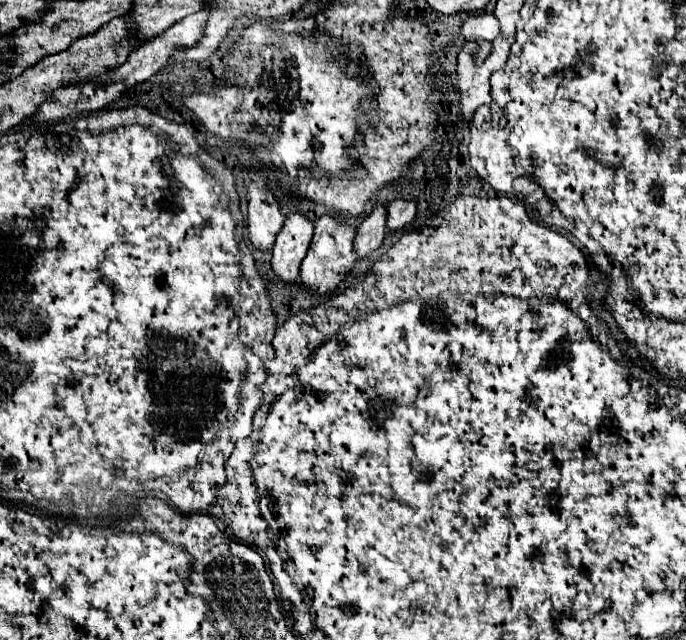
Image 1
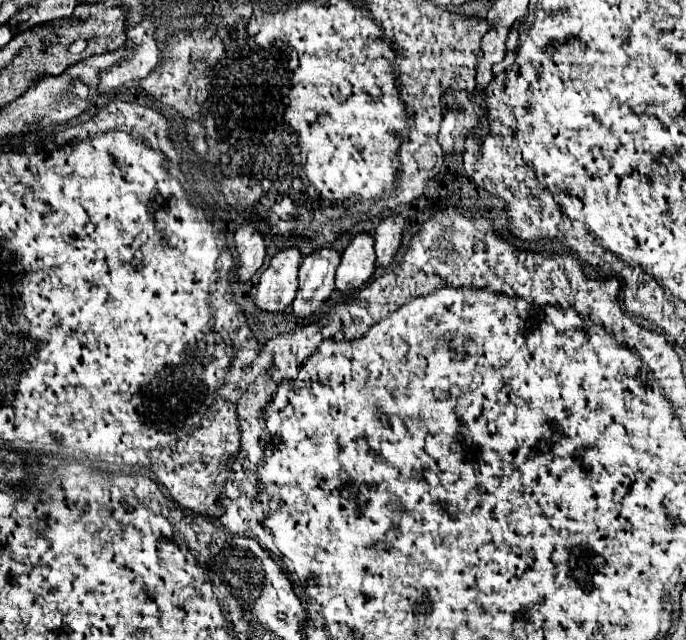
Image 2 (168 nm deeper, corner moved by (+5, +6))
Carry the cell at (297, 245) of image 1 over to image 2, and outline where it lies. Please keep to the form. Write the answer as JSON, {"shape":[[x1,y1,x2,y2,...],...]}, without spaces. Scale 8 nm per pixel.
{"shape":[[285,247,275,253,269,267,263,271,255,303,263,311,283,311,297,291,297,269,301,263,301,251,297,247]]}

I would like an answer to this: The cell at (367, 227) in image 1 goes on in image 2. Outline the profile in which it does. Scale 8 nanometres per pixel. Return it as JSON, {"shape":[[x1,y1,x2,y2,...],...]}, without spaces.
{"shape":[[357,233,351,243,347,245,347,249,343,251,341,255,341,265,337,269,337,275,335,275,335,285,337,289,343,293,343,295,353,295,355,289,361,289,369,277,373,275,375,271,375,261,377,261,377,255,375,255,375,249,373,249,373,235,371,233]]}

